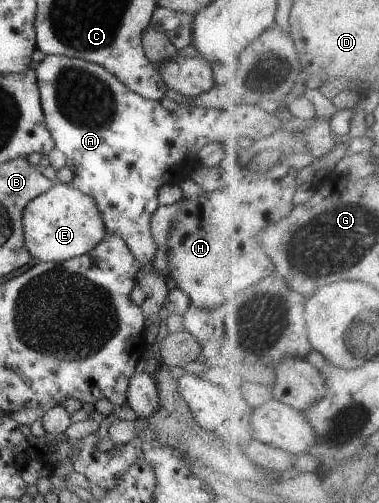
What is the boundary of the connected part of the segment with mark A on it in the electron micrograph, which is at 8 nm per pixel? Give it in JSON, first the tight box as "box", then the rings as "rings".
{"box":[33,55,285,266],"rings":[[[48,55],[44,57],[43,61],[35,63],[33,69],[37,83],[39,84],[39,95],[40,100],[42,101],[48,132],[51,134],[55,148],[60,150],[60,152],[67,157],[66,165],[70,166],[73,171],[73,178],[70,183],[78,190],[92,196],[99,206],[99,211],[104,219],[107,232],[111,232],[122,238],[141,266],[152,262],[157,251],[157,244],[151,231],[151,220],[155,210],[158,210],[158,207],[160,206],[158,203],[158,190],[160,190],[164,184],[180,184],[182,181],[192,178],[194,169],[196,169],[196,166],[201,159],[206,154],[213,153],[215,148],[222,143],[230,143],[231,141],[238,143],[242,137],[252,137],[254,140],[261,141],[263,138],[276,135],[278,131],[281,131],[282,128],[284,128],[285,121],[281,120],[274,112],[268,113],[266,110],[262,110],[259,105],[244,104],[238,108],[230,107],[229,109],[205,109],[204,107],[180,105],[178,110],[174,112],[168,111],[162,107],[161,101],[151,101],[142,98],[139,94],[132,92],[125,84],[122,84],[122,82],[113,74],[110,74],[103,66],[86,62],[82,59],[63,57],[60,55]]]}

